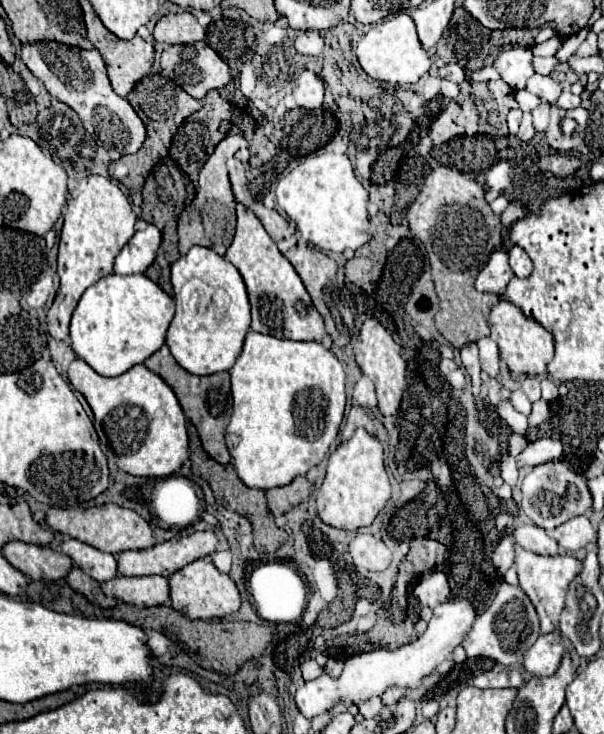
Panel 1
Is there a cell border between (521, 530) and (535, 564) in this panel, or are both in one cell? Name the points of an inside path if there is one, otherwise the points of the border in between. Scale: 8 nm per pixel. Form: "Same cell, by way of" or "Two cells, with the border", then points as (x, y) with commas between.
Two cells, with the border (516, 545), (523, 547), (523, 550), (531, 551), (532, 553), (543, 556), (559, 555), (561, 552)

